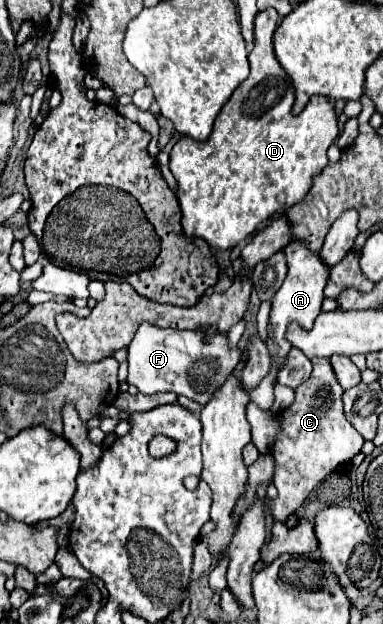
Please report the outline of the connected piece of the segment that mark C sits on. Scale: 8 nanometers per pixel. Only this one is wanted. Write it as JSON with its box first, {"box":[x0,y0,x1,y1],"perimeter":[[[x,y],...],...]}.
{"box":[269,357,363,521],"perimeter":[[[315,357],[311,363],[311,377],[295,389],[295,401],[279,415],[281,429],[271,447],[271,455],[275,459],[273,485],[277,487],[279,495],[269,503],[269,513],[277,521],[287,521],[287,517],[305,503],[309,493],[329,473],[333,473],[339,463],[351,461],[351,457],[355,457],[363,447],[363,437],[343,415],[343,389],[333,375],[329,359]]]}

